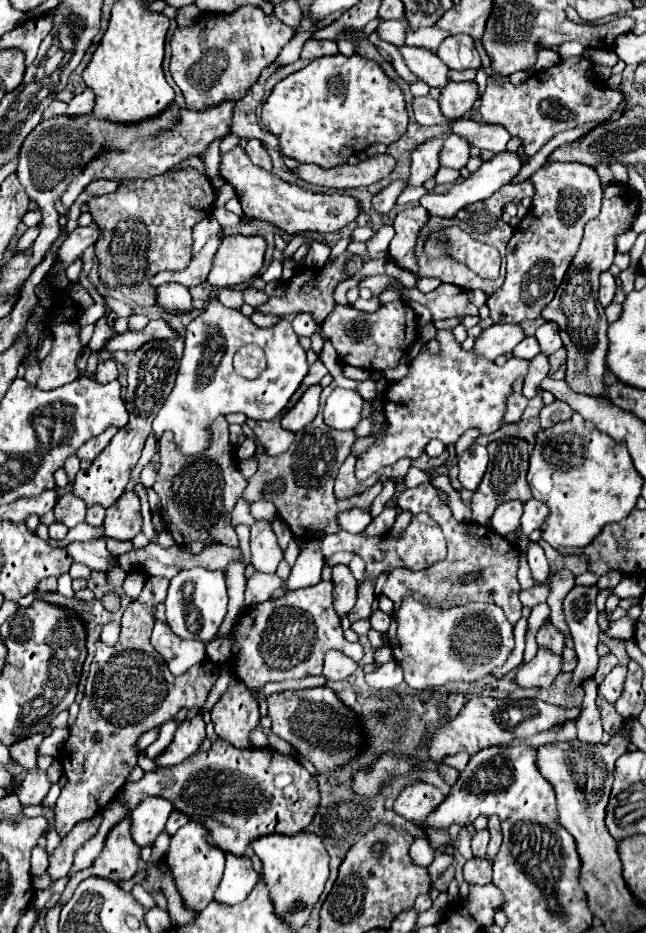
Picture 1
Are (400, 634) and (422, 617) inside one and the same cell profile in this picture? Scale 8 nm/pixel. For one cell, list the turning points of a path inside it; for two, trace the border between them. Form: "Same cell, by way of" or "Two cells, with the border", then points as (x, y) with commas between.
Same cell, by way of (417, 637)

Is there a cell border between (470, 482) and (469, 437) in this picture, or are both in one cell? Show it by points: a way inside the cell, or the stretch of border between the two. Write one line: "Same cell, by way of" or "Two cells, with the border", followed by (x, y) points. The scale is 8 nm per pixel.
Two cells, with the border (459, 457), (462, 456), (462, 452), (464, 452), (464, 450), (467, 450), (472, 444), (475, 444)

